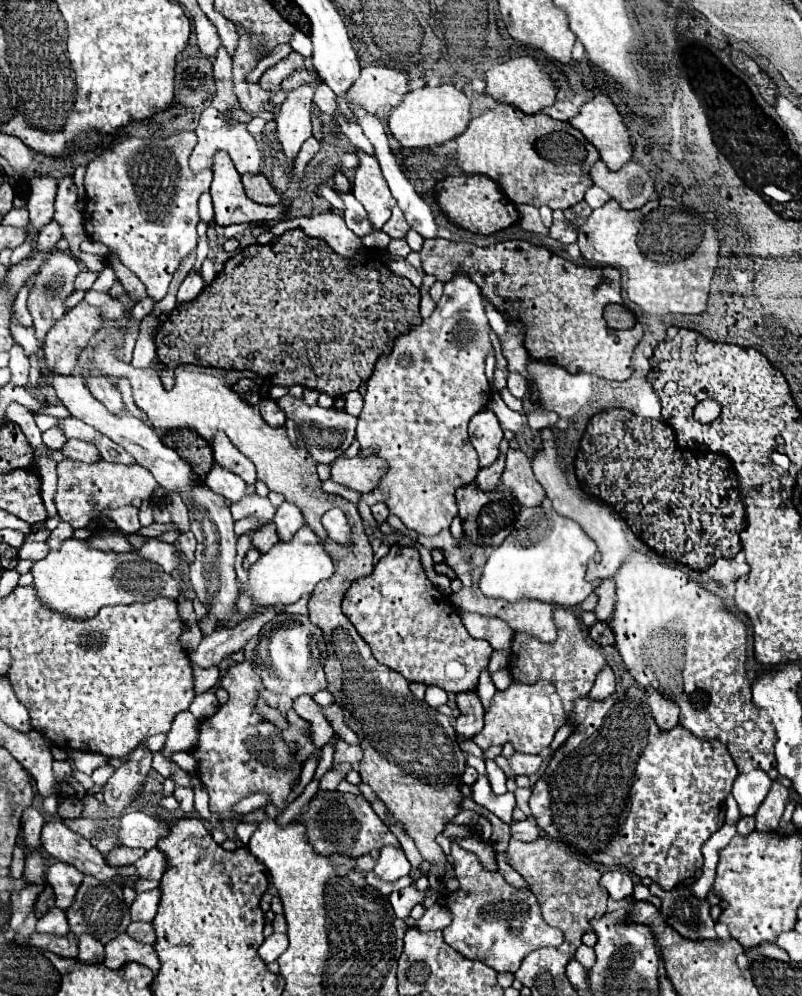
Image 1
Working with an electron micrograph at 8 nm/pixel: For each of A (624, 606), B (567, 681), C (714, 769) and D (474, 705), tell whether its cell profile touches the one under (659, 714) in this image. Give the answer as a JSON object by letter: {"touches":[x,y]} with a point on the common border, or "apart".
{"A":{"touches":[671,700]},"B":"apart","C":{"touches":[654,718]},"D":"apart"}

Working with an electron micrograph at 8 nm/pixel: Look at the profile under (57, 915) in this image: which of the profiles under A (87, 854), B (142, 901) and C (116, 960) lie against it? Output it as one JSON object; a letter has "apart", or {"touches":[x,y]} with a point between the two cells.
{"A":"apart","B":"apart","C":"apart"}

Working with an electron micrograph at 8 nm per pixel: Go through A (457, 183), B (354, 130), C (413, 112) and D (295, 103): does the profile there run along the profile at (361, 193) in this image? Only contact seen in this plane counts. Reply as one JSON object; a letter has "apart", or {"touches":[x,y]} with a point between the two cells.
{"A":"apart","B":{"touches":[365,153]},"C":"apart","D":"apart"}

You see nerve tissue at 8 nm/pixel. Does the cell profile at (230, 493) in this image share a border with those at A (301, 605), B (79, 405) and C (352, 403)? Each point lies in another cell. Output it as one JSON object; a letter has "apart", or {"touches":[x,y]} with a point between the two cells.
{"A":"apart","B":{"touches":[213,490]},"C":"apart"}

